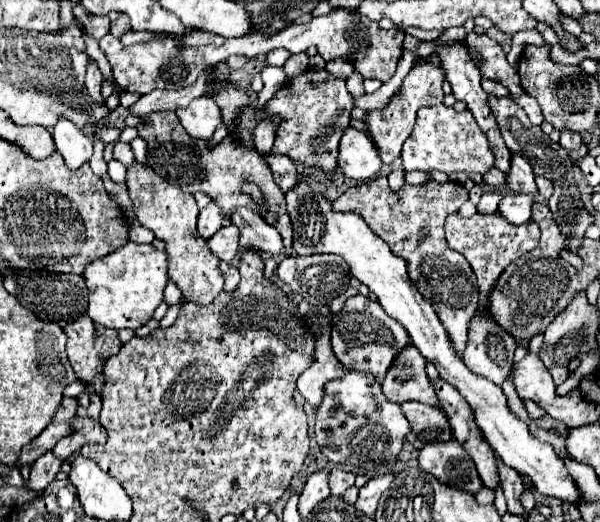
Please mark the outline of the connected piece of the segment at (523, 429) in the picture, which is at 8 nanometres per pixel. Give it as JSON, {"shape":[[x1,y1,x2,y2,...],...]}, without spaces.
{"shape":[[300,180,296,188,286,194,286,202,288,202,288,214,294,224,294,244,292,244,294,250,300,252,300,256,324,254,324,252,342,256,350,266,352,276,358,278,362,284,370,288,370,292,376,294,384,312,388,312,388,316,398,320,408,330,410,342,420,350,420,354,426,360,430,360,436,366,436,370,440,372,440,378,452,384,464,396,464,400,470,404,476,416,478,428,482,430,484,438,494,448,494,452,502,458,502,462,514,468,518,474,526,476,534,484,534,490,538,490,540,494,578,506,582,496,580,496,580,490,576,488,576,482,568,474,564,460,560,460,560,456,554,452,554,448,548,442,536,440,528,424,518,420,510,412,506,404,506,396,500,386,492,384,488,378,472,374,462,362,462,358,456,356,456,350,452,348,452,340,448,340,448,332,442,326,440,318,436,316,432,304,424,300,418,288,410,282,406,272,406,262,394,256,390,248,384,244,384,240,380,240,364,224,360,216,332,212,332,204,322,194,314,196,304,180]]}

